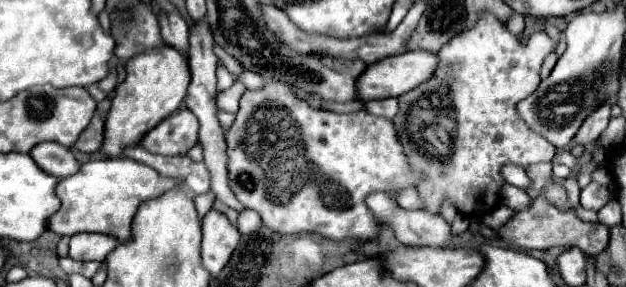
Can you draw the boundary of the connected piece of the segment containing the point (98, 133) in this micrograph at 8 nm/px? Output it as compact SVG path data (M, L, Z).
M105 97L99 105L97 105L97 111L91 119L91 123L85 127L85 131L79 135L79 139L75 141L73 149L75 151L81 151L81 153L93 153L101 147L101 141L103 141L103 121L105 121L105 115L111 107L111 99Z

